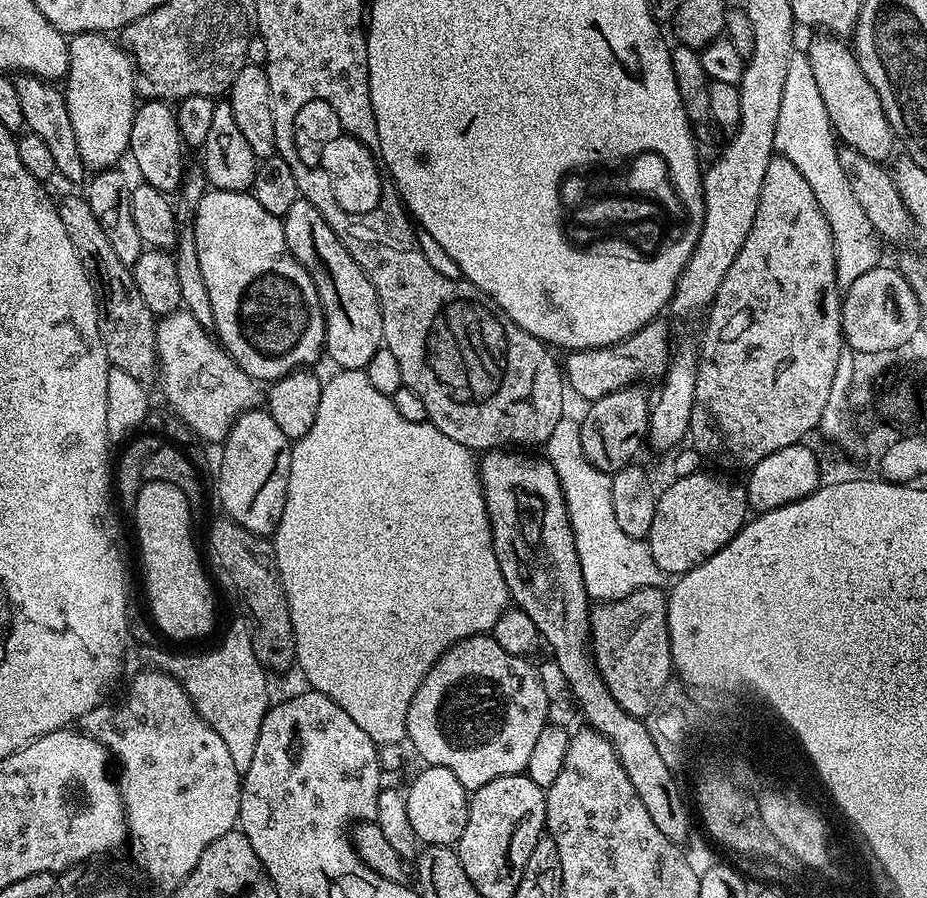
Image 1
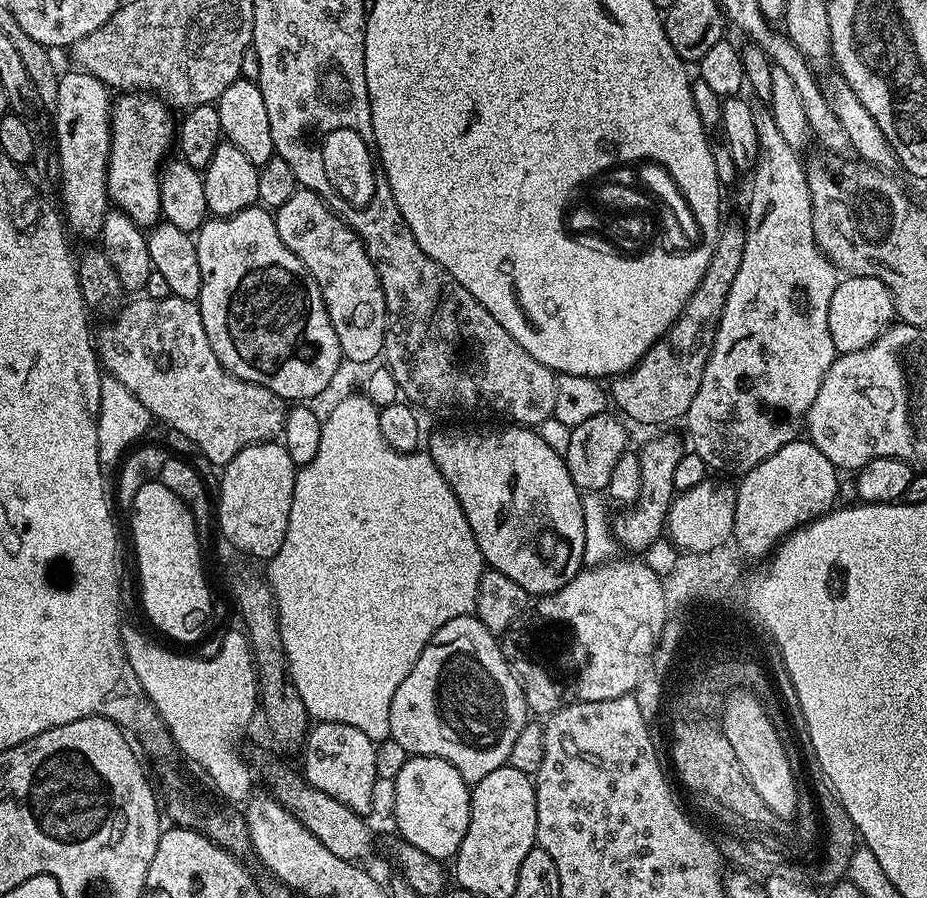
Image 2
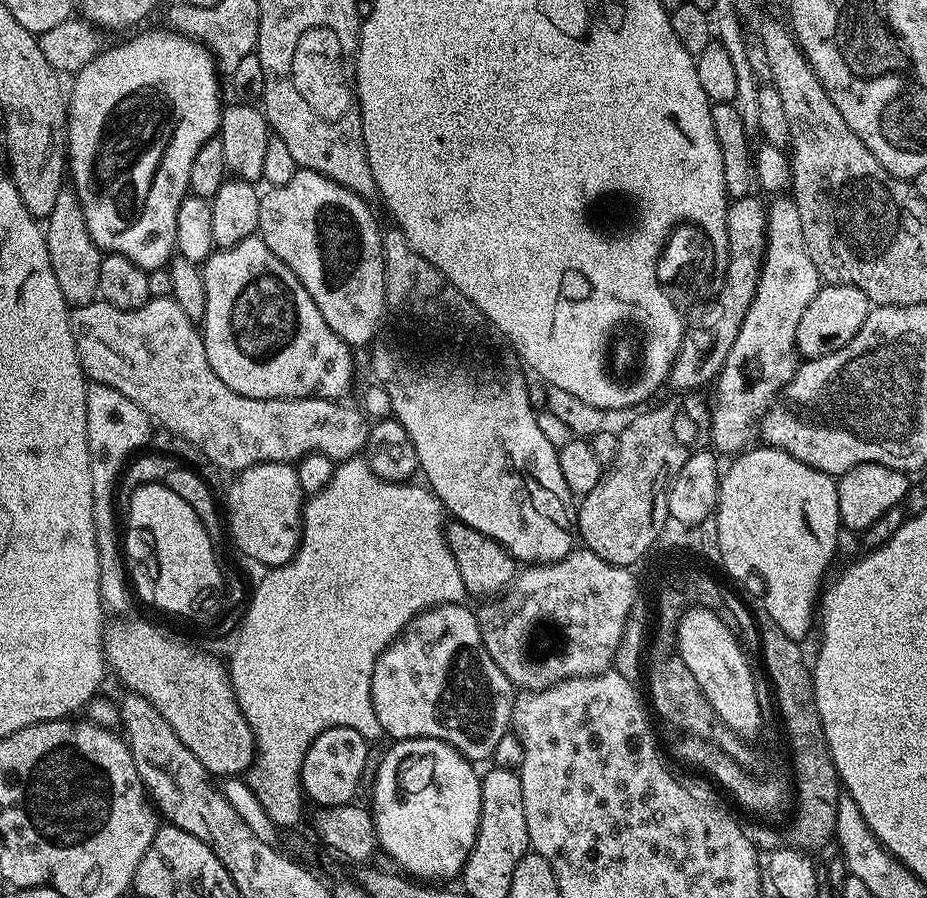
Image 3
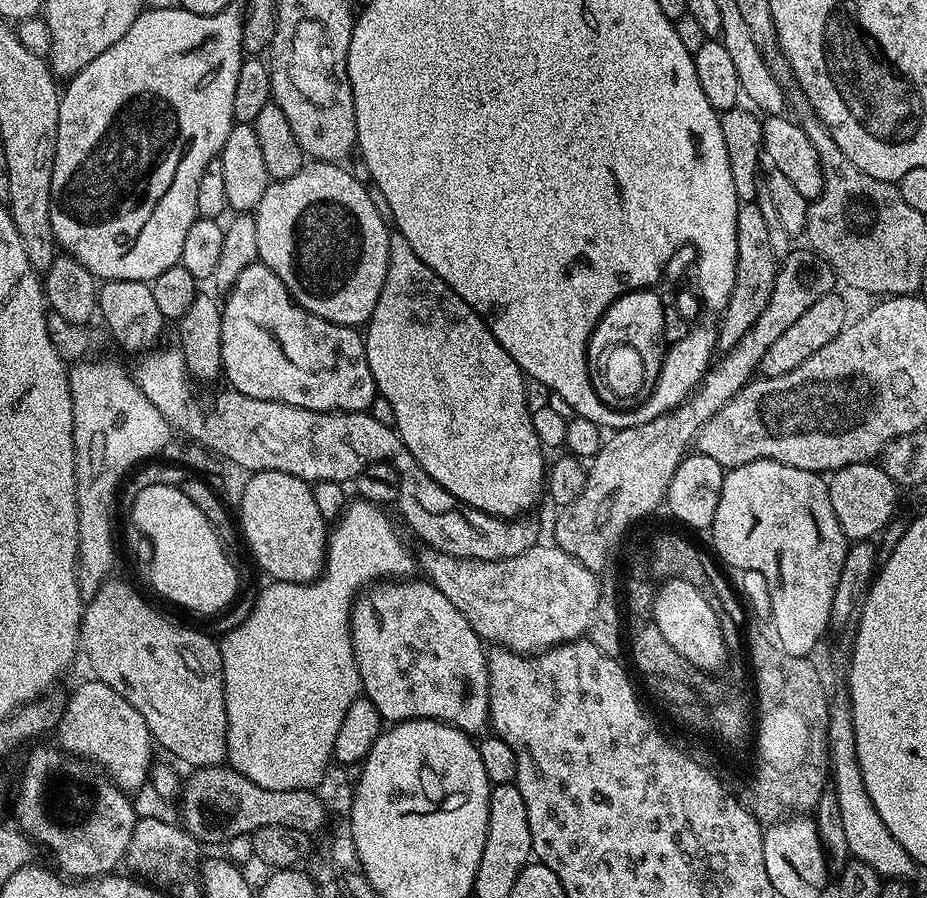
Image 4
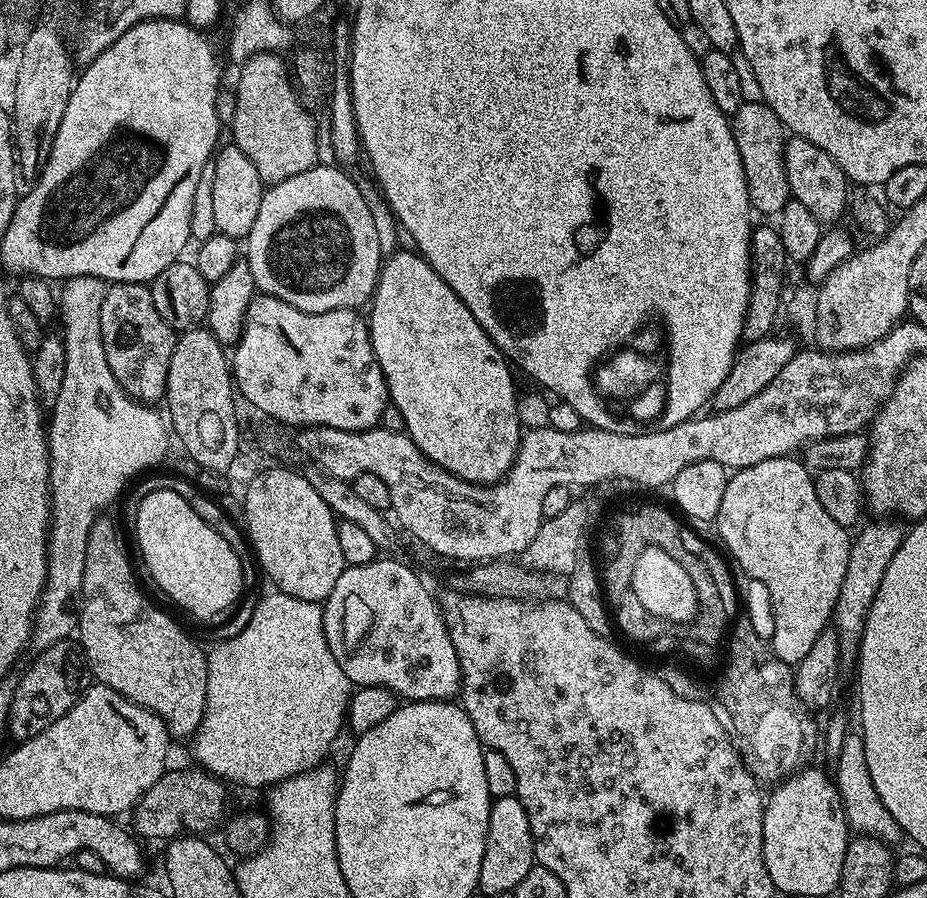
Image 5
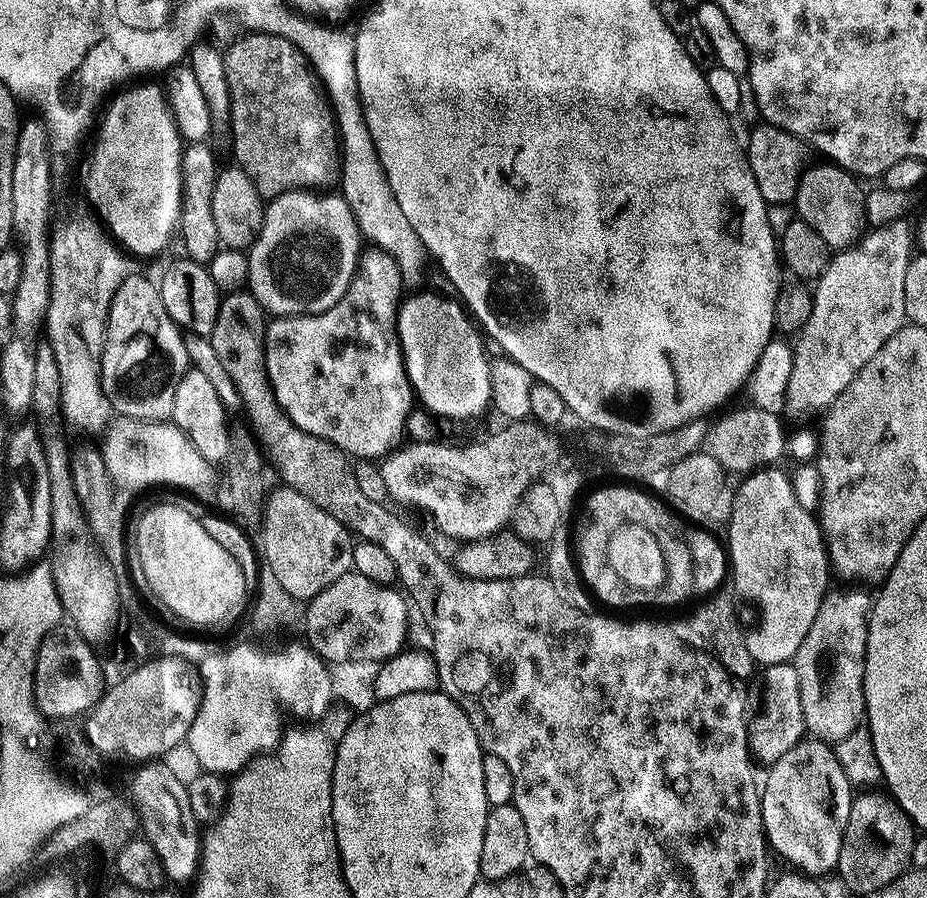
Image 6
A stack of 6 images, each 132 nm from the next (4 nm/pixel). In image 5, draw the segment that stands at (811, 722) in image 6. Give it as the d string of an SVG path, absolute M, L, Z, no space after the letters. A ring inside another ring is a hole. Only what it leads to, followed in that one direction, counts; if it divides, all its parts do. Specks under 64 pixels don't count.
M876 518L873 521L873 524L865 523L859 529L861 532L851 537L852 545L850 558L846 562L846 578L842 578L842 590L838 590L838 602L832 611L831 623L840 638L840 663L844 666L857 663L860 640L864 637L864 623L870 606L878 594L878 586L882 586L882 574L886 566L890 566L890 558L894 558L898 546L906 535L905 525L899 519Z

